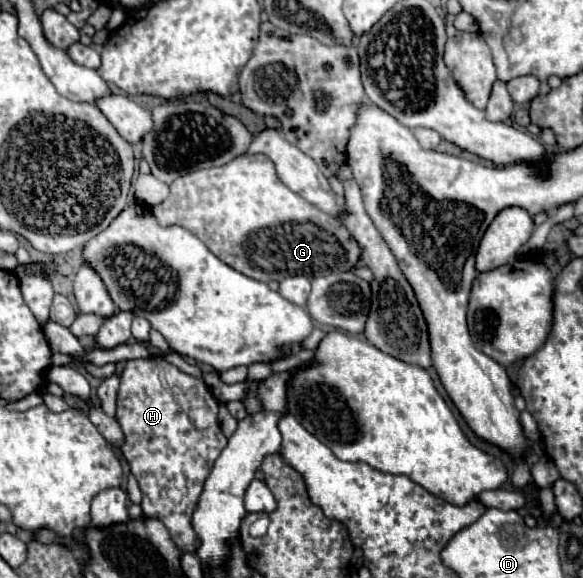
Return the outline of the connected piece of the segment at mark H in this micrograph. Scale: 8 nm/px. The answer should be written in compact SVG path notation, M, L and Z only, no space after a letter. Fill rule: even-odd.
M161 357L135 359L127 361L123 369L115 419L125 435L121 453L143 493L143 515L147 519L159 519L181 551L197 553L199 537L195 537L191 517L205 479L227 445L217 419L217 399L201 377L187 375ZM169 489L183 493L181 503L173 503L167 497Z

